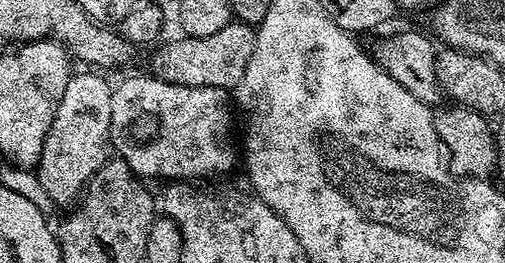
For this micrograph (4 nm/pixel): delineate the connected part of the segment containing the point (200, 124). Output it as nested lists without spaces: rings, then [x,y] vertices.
[[[147,73],[131,75],[119,84],[116,82],[111,92],[110,146],[120,151],[116,152],[136,175],[148,180],[203,181],[208,177],[223,177],[226,171],[234,169],[235,163],[237,167],[237,139],[231,136],[231,107],[233,111],[232,96],[216,87],[173,85]]]

